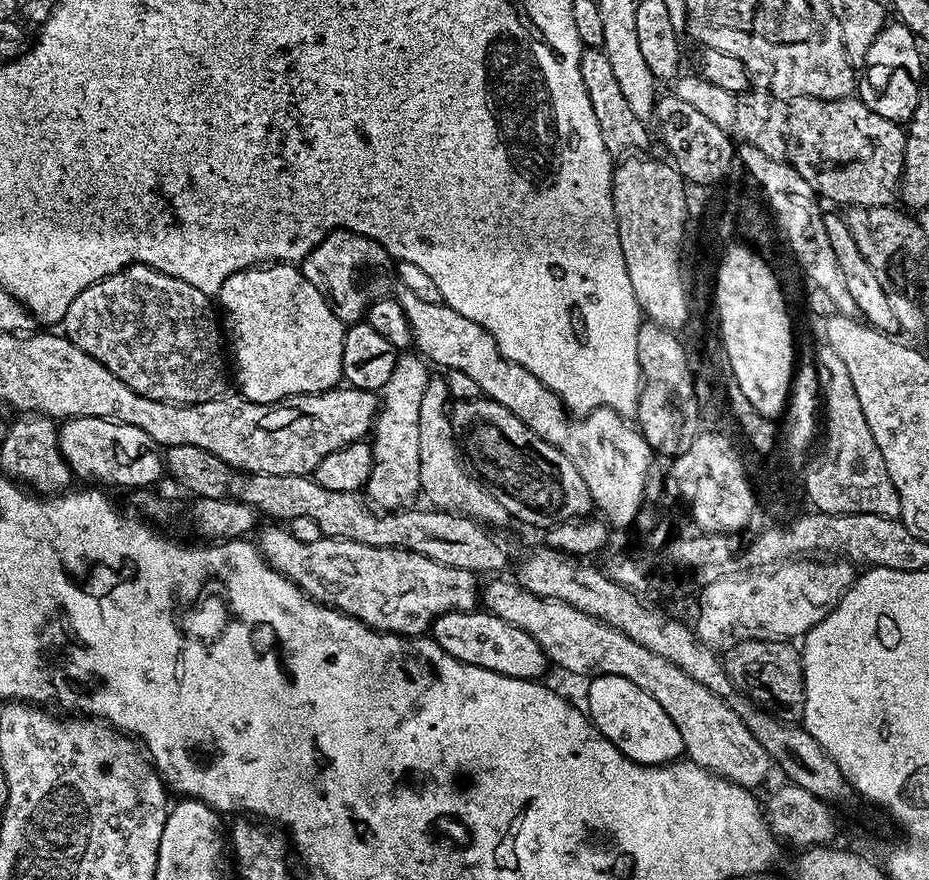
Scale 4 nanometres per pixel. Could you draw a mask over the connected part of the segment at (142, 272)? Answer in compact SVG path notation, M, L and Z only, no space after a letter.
M131 264L82 290L66 310L62 332L78 350L102 362L114 378L122 378L130 390L146 398L167 404L201 404L217 400L229 391L230 372L224 369L226 348L222 343L222 324L213 297L202 294L190 282L182 282L182 278L170 278L170 274L162 274L145 264Z

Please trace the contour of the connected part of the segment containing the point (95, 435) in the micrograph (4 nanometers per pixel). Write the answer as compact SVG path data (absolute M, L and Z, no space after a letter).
M74 416L65 419L58 428L60 434L60 452L64 455L65 462L68 463L68 468L71 470L73 477L84 480L92 480L88 482L95 482L100 486L108 486L104 484L113 484L116 488L128 488L128 490L135 489L151 489L154 484L160 480L160 475L165 475L166 469L164 467L164 457L161 449L154 442L154 438L150 438L150 434L146 434L146 430L138 430L138 426L130 426L129 424L115 424L113 420L103 420L102 418L90 418L89 416Z

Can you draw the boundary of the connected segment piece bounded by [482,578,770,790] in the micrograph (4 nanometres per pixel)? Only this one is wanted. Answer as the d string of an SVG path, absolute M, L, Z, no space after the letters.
M492 578L489 584L483 585L483 607L493 616L518 626L518 630L526 630L526 634L539 642L555 667L557 664L583 678L630 678L630 682L642 686L642 690L646 690L646 694L650 694L650 698L670 714L670 722L674 722L674 726L678 726L678 734L682 734L687 759L749 790L756 790L767 778L770 761L766 750L762 750L758 738L750 734L727 700L715 696L702 686L702 682L694 682L690 674L682 674L674 662L666 662L666 658L654 654L654 650L646 650L646 646L640 646L634 638L626 638L626 634L617 628L595 620L590 614L558 598L539 596L511 579L500 579L504 578Z

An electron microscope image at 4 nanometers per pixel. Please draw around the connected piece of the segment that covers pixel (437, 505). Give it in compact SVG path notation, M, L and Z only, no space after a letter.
M440 374L429 375L426 390L422 393L422 406L418 409L418 462L421 493L424 498L427 498L425 501L439 511L469 516L470 519L479 520L488 526L509 523L508 511L504 509L502 502L498 502L498 498L494 498L491 488L477 479L475 475L470 476L460 462L460 460L462 461L462 452L458 447L458 433L452 426L448 381L443 375L436 375Z

